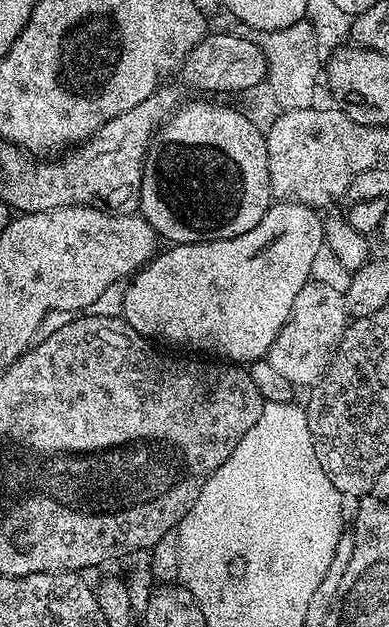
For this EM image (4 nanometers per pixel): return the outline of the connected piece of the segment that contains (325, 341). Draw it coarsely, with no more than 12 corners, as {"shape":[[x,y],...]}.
{"shape":[[309,280],[266,358],[295,387],[323,377],[350,324]]}

